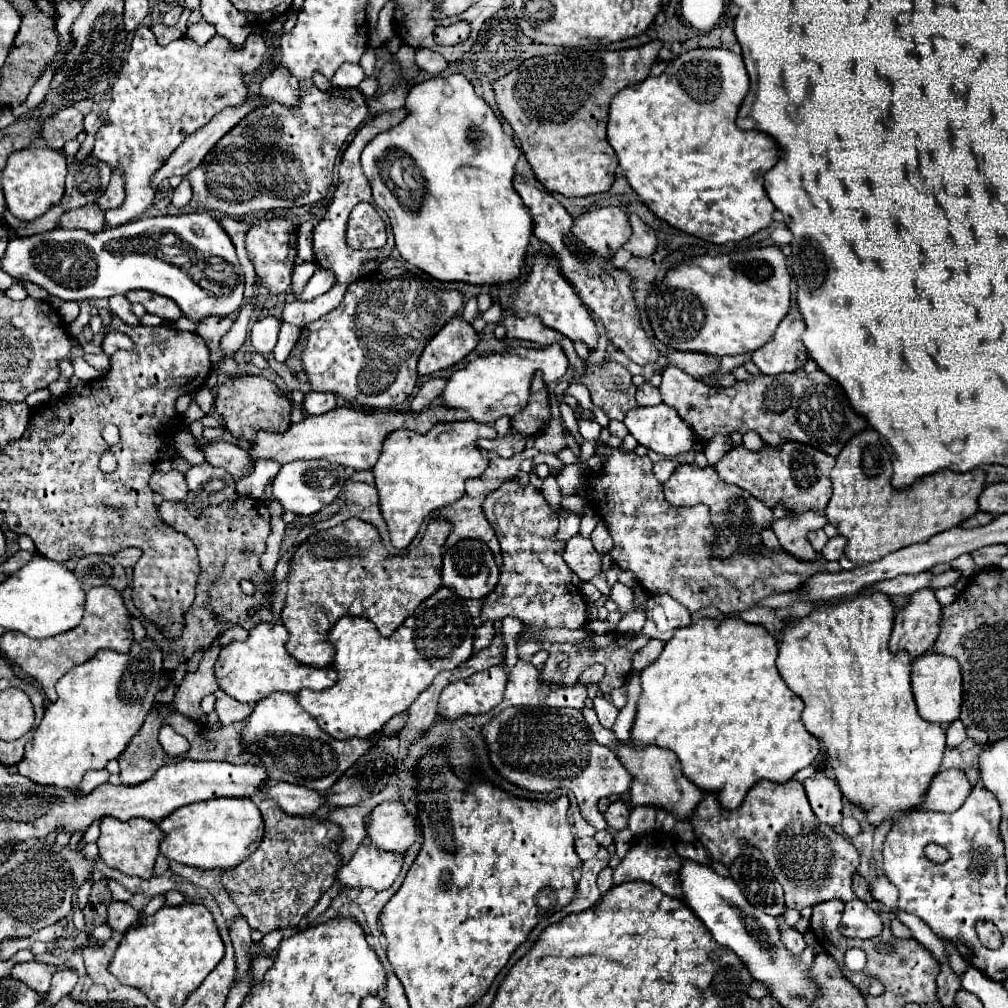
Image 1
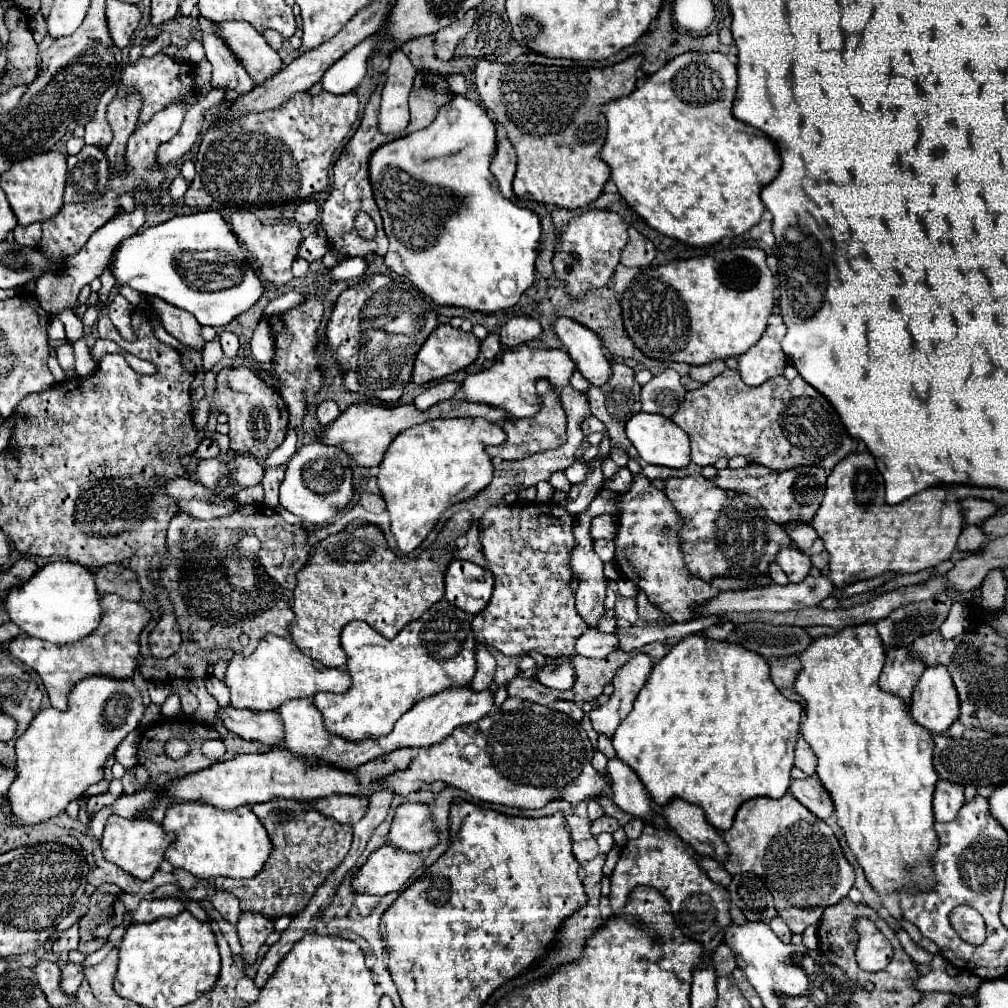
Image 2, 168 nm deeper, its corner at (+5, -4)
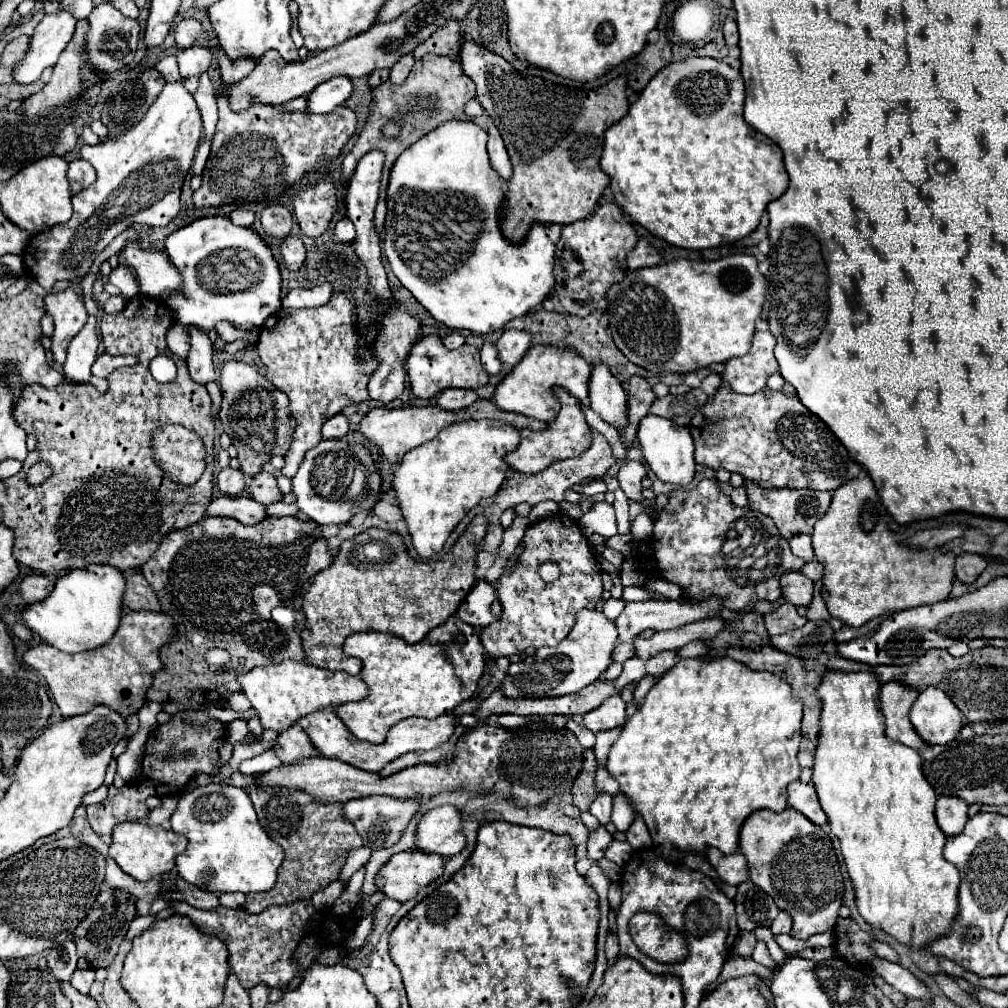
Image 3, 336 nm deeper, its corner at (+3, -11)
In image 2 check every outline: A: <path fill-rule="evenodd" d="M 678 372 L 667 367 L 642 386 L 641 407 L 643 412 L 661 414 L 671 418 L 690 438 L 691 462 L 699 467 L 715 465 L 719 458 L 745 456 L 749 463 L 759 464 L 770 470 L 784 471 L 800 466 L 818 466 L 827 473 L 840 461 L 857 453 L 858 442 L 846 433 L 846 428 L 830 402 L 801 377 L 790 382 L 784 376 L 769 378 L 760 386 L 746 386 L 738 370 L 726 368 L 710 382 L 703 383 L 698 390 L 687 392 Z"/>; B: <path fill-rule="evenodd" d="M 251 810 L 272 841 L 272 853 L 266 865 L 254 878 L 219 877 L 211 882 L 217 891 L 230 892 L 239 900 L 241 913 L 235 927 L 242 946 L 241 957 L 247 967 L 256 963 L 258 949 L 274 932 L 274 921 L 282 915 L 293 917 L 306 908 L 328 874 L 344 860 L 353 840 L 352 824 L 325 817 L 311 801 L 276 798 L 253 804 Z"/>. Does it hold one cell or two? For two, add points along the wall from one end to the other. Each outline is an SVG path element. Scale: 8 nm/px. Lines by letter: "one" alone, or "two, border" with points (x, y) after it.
A: two, border (687, 392), (677, 411), (670, 417)
B: two, border (241, 912), (259, 912), (273, 921)

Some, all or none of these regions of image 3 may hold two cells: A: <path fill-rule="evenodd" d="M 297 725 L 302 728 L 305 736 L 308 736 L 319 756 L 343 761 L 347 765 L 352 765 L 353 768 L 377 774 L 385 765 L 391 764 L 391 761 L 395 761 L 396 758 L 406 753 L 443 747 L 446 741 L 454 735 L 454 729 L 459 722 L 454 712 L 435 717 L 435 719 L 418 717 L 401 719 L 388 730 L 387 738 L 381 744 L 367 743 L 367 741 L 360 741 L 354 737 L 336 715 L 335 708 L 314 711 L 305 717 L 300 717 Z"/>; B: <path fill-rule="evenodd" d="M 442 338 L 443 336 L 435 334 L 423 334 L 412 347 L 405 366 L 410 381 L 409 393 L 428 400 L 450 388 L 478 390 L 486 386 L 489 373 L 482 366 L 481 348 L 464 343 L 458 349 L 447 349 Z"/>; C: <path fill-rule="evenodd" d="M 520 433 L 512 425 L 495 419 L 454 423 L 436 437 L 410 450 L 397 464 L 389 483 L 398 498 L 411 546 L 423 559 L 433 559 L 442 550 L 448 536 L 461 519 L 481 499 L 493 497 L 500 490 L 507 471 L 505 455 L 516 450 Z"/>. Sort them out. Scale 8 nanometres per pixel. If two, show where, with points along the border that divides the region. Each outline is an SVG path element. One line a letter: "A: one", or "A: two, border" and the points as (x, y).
A: one
B: one
C: one

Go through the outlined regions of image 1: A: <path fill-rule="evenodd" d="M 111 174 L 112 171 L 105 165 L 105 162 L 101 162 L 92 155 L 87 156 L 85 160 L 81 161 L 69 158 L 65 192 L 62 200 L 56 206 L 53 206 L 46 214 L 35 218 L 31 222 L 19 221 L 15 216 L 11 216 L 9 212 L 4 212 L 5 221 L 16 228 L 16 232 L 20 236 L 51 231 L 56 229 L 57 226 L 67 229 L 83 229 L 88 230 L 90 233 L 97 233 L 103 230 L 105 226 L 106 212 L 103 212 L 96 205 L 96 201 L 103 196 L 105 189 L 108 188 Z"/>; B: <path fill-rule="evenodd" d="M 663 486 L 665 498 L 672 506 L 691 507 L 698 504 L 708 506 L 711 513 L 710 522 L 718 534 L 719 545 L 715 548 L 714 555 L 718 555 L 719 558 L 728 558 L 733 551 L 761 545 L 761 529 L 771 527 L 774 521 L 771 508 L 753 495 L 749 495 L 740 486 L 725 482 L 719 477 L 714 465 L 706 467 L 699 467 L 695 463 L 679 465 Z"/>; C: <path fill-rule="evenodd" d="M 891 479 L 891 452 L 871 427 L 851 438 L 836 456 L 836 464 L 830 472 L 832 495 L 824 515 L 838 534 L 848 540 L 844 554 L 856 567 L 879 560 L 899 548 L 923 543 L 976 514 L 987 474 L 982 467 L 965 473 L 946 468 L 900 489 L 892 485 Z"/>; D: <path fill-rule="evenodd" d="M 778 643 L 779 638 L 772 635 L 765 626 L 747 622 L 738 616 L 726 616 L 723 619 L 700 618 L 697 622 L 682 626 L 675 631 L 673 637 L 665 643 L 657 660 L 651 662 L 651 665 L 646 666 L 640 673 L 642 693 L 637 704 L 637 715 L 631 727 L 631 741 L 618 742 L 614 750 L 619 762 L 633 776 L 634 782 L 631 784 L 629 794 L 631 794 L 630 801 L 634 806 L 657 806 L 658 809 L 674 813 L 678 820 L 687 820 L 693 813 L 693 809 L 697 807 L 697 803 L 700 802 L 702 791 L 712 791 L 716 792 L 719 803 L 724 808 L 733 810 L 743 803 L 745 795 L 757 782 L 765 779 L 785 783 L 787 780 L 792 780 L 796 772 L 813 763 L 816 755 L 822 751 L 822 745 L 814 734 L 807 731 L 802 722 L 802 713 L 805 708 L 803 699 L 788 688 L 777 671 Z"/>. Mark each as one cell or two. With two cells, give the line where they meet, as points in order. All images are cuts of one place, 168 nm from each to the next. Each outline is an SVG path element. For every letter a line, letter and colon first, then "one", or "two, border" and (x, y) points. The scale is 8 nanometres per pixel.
A: two, border (95, 203), (87, 203), (66, 211), (57, 220), (57, 225)
B: one
C: one
D: two, border (631, 740), (637, 745), (656, 744), (670, 749), (676, 755), (682, 772), (702, 790)

